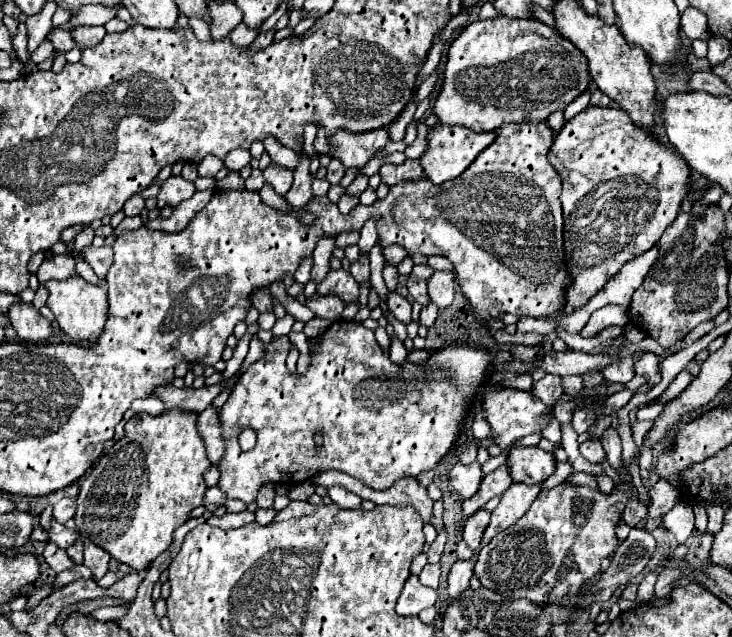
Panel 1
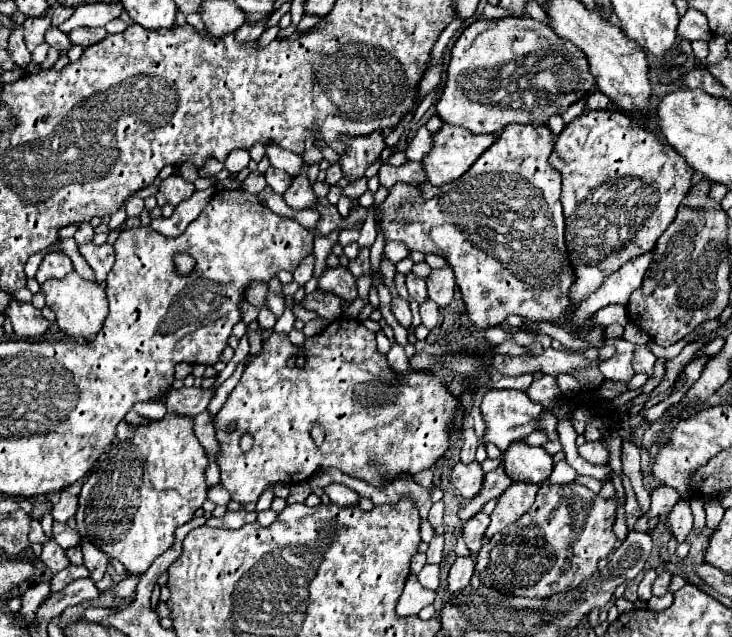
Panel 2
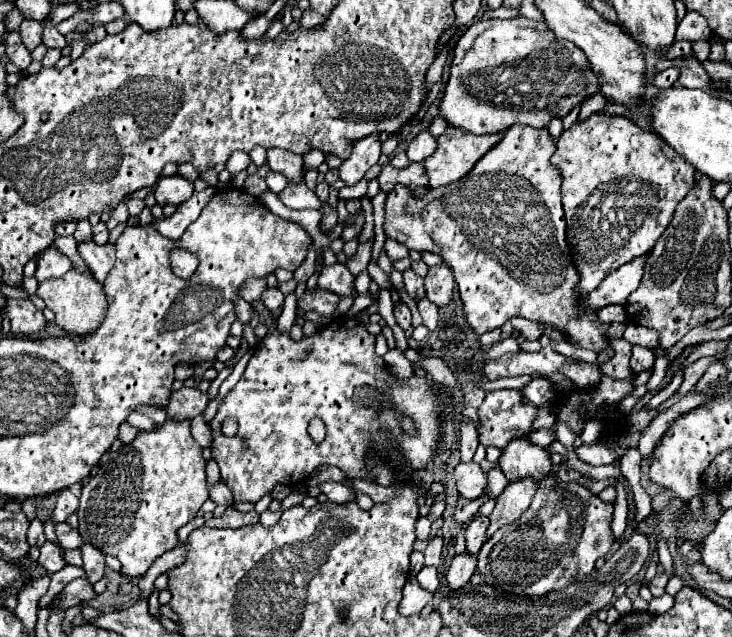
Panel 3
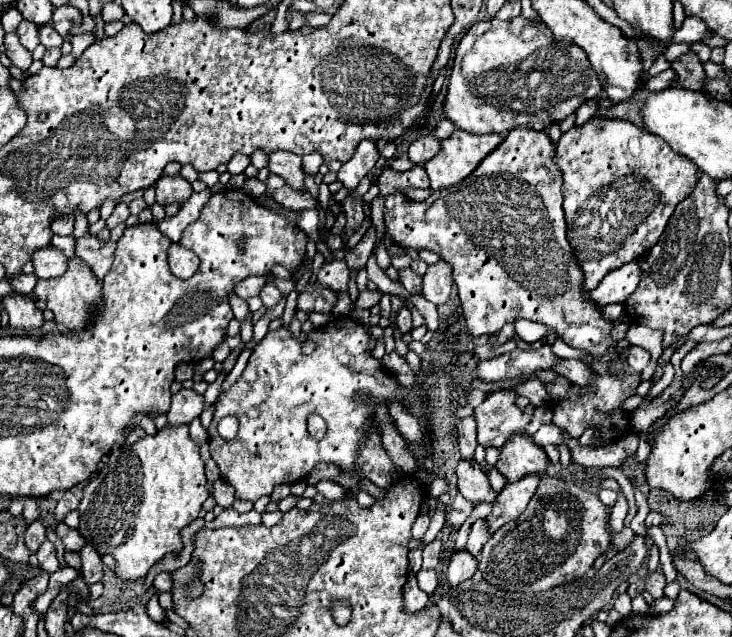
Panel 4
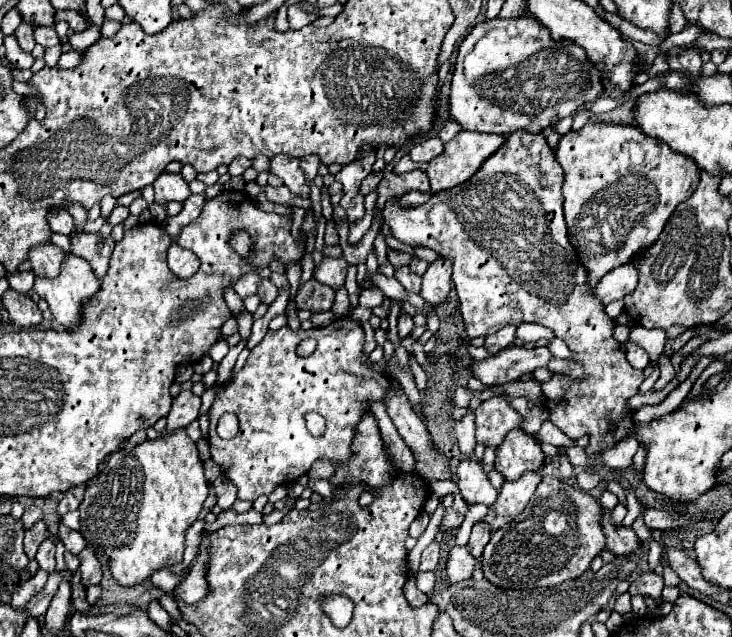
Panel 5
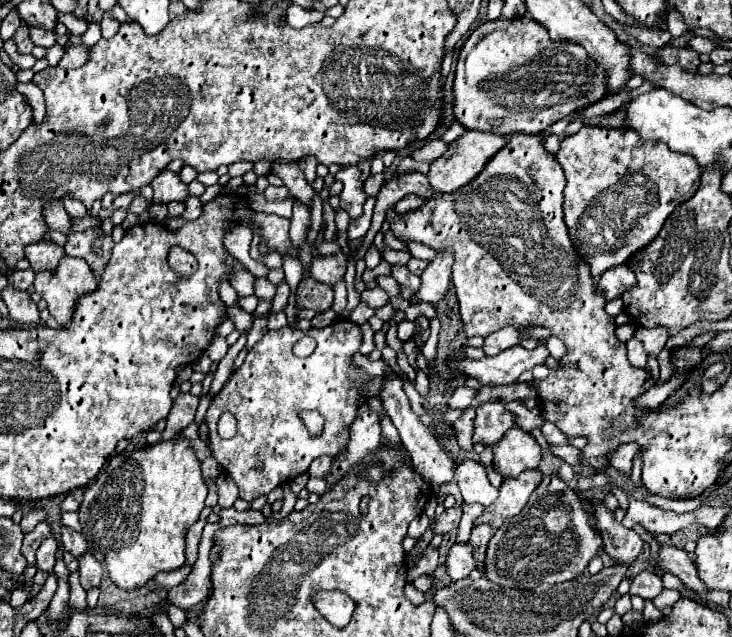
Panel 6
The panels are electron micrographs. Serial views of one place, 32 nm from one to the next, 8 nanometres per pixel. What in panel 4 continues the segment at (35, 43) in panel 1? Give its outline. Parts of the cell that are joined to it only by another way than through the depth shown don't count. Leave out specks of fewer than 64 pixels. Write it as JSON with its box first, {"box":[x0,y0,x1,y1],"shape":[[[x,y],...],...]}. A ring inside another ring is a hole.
{"box":[16,20,38,52],"shape":[[[22,20],[22,24],[18,26],[16,34],[18,34],[18,38],[20,38],[20,44],[22,44],[26,50],[32,52],[32,50],[38,46],[38,26],[36,26],[36,24]]]}

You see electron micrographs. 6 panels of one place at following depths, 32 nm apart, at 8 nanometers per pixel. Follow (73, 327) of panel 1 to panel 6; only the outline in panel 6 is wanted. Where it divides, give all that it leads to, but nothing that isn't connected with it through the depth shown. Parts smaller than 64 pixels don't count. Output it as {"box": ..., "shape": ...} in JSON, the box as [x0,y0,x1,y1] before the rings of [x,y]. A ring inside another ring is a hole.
{"box":[34,256,98,326],"shape":[[[62,256],[54,272],[36,272],[34,278],[36,294],[48,302],[48,312],[60,326],[72,320],[76,300],[96,290],[96,286],[98,282],[90,266],[70,256]]]}

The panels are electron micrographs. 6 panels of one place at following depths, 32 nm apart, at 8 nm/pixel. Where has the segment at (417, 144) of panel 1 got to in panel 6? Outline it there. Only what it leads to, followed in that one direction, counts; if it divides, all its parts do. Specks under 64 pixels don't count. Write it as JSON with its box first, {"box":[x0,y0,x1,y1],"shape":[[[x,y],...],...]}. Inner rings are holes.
{"box":[412,140,448,162],"shape":[[[428,140],[422,144],[422,148],[418,148],[412,158],[414,160],[424,160],[424,162],[434,162],[436,158],[440,158],[444,152],[448,150],[448,142],[444,140]]]}

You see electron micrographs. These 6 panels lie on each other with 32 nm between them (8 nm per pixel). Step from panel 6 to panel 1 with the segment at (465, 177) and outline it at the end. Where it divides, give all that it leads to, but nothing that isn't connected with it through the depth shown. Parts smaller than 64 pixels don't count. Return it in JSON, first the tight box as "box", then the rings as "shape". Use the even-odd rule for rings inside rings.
{"box":[420,124,496,184],"shape":[[[438,124],[436,128],[430,130],[428,134],[428,150],[420,158],[420,164],[426,172],[426,178],[432,184],[442,184],[448,180],[458,178],[476,158],[482,150],[486,150],[496,138],[496,132],[488,134],[476,134],[470,128],[460,128],[460,126],[448,126],[448,124]]]}

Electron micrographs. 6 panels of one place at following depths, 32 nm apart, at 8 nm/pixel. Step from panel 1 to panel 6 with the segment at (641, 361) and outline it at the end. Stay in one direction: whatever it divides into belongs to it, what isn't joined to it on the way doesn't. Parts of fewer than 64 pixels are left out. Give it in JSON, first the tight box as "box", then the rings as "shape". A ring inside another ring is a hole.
{"box":[626,338,648,368],"shape":[[[632,338],[632,340],[626,342],[626,346],[628,346],[628,360],[630,360],[634,366],[644,368],[644,366],[646,366],[646,356],[648,356],[648,354],[646,354],[642,342],[636,340],[636,338]]]}

